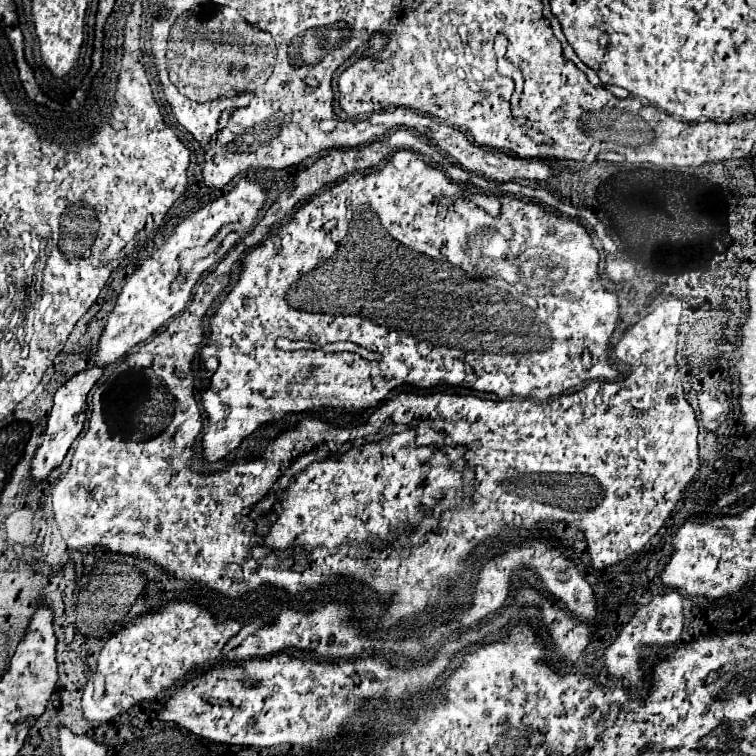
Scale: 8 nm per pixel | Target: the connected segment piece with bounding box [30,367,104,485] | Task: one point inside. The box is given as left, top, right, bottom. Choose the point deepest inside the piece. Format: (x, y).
(68, 415)

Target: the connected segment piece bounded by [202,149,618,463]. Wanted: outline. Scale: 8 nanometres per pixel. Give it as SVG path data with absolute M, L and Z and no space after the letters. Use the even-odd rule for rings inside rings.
M408 149L394 151L386 165L372 173L352 173L344 181L336 183L330 189L320 191L312 199L304 201L290 221L286 221L278 234L268 237L254 249L246 253L240 263L240 277L226 299L218 305L214 315L210 317L210 339L220 341L220 349L216 351L218 369L214 371L208 389L202 393L202 405L208 415L208 427L202 437L202 455L210 463L224 459L240 443L252 435L256 429L264 425L274 425L284 419L288 413L302 413L302 411L318 411L318 409L332 409L334 413L350 413L356 415L370 407L376 407L380 401L388 397L390 391L412 385L416 389L432 389L438 385L460 387L468 375L474 375L474 389L496 393L498 397L528 397L534 401L546 401L550 397L562 395L574 387L580 387L592 379L616 379L618 369L610 367L608 357L608 343L610 335L618 321L618 297L604 289L598 273L600 255L592 245L588 231L576 219L566 219L562 215L554 215L538 203L520 201L510 195L500 197L500 215L494 217L486 209L476 203L476 195L464 191L458 183L450 181L440 169L430 167L422 161L418 153ZM276 337L286 339L304 339L312 343L329 343L322 349L302 349L302 351L280 351L274 347ZM584 351L590 353L592 369L586 369L582 363Z

